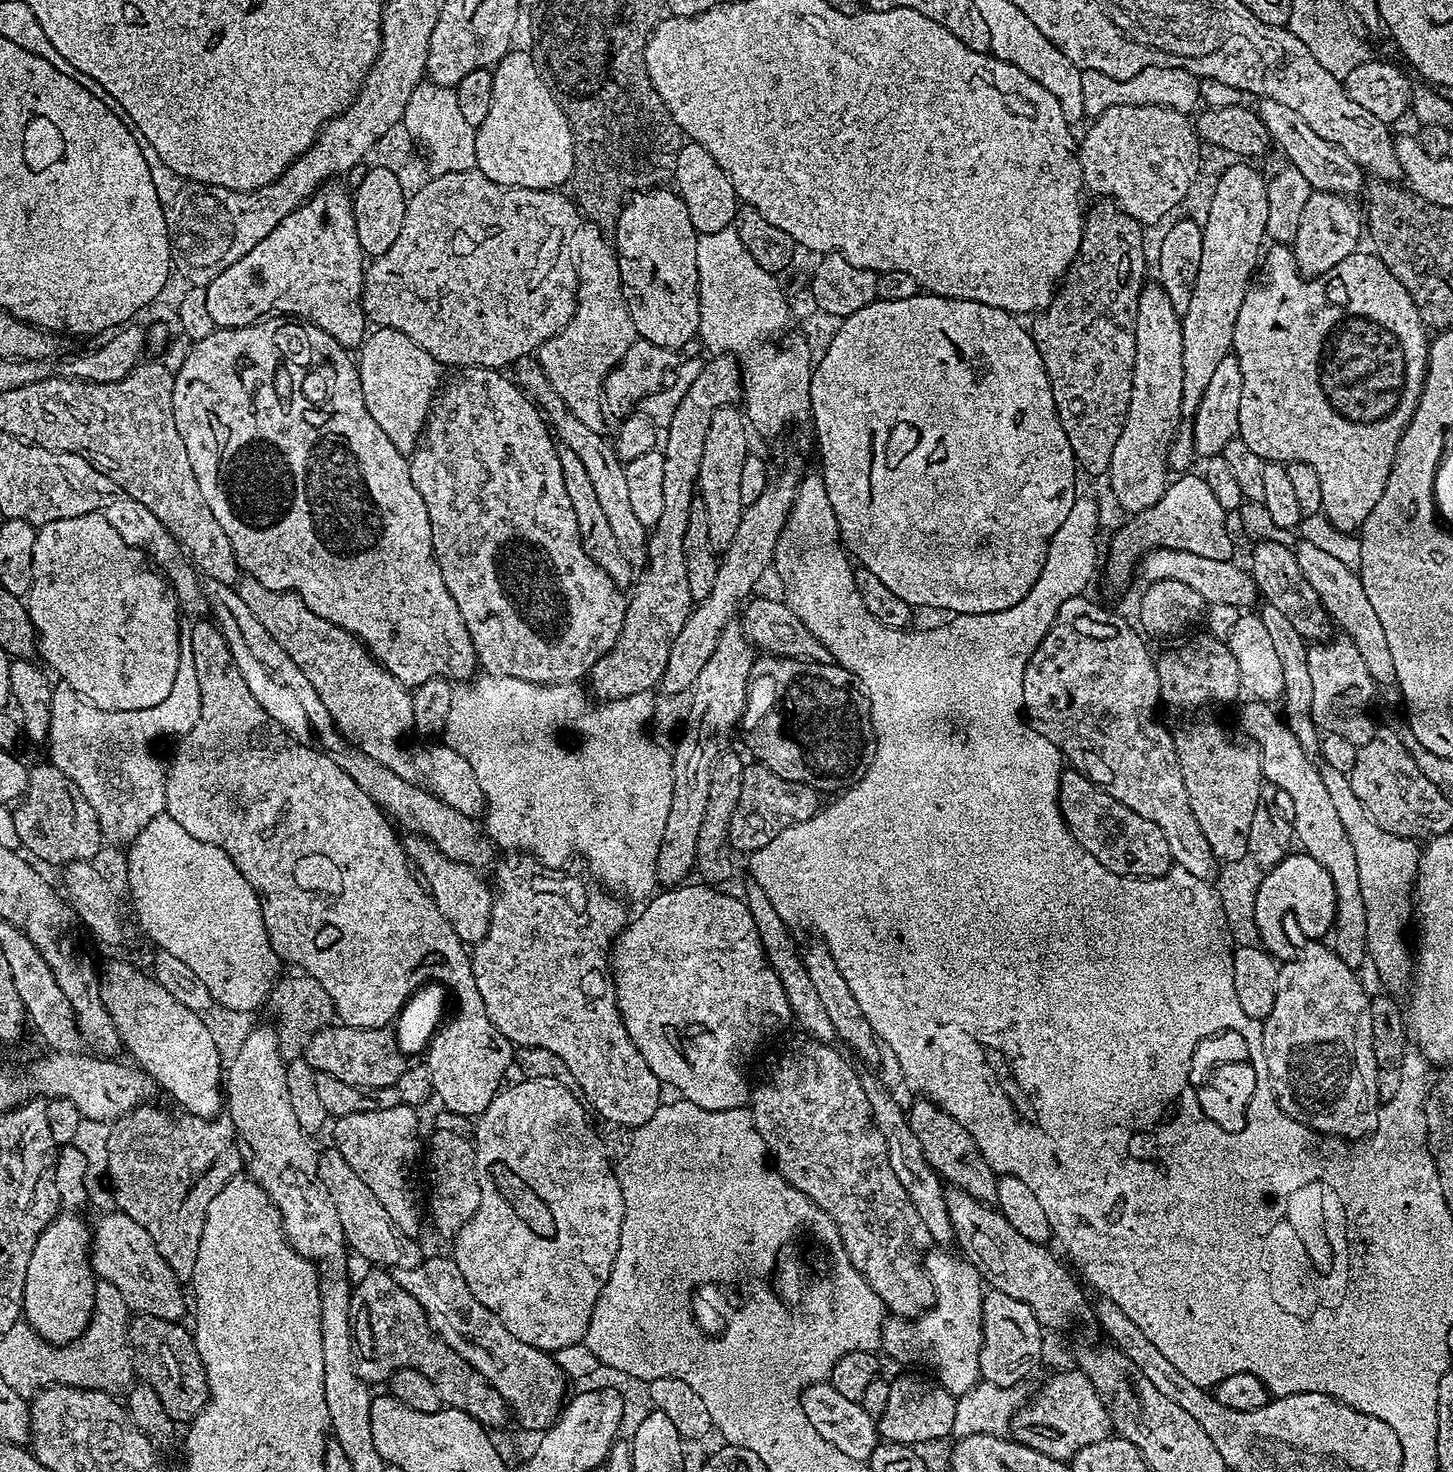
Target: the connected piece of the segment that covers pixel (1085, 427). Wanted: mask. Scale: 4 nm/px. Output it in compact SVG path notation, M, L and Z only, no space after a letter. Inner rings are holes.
M1100 202L1096 209L1087 213L1084 222L1084 233L1078 254L1074 262L1068 267L1068 275L1064 277L1055 298L1048 303L1043 312L1035 313L1030 331L1034 342L1038 346L1038 354L1042 354L1042 362L1046 366L1046 374L1050 382L1050 390L1054 394L1054 402L1058 410L1058 418L1062 422L1062 430L1066 430L1066 438L1070 438L1072 453L1076 459L1081 473L1089 472L1092 476L1105 475L1112 461L1114 446L1118 438L1122 438L1122 430L1126 422L1126 414L1130 406L1130 394L1132 393L1132 379L1134 378L1134 358L1136 357L1136 319L1138 318L1138 298L1140 291L1144 288L1146 277L1144 277L1144 232L1145 225L1139 224L1130 214L1120 209L1115 202Z

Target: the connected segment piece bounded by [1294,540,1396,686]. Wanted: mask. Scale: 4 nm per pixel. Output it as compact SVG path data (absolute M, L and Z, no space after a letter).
M1300 540L1295 545L1294 551L1298 560L1298 567L1302 570L1302 577L1310 582L1310 586L1317 591L1321 606L1328 613L1328 618L1347 639L1358 646L1358 652L1362 654L1362 660L1366 662L1366 668L1370 670L1372 679L1377 685L1390 686L1396 684L1396 671L1394 670L1394 658L1390 655L1390 646L1386 642L1386 630L1382 630L1382 622L1374 610L1370 598L1366 598L1366 590L1362 590L1362 582L1357 569L1344 565L1330 550L1321 550L1313 546L1311 542Z

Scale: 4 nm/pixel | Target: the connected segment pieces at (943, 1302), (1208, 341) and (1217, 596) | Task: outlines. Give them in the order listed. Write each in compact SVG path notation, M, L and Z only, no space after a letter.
M932 1250L927 1253L926 1271L932 1281L935 1304L916 1319L904 1319L895 1315L885 1319L882 1352L885 1357L888 1355L890 1359L897 1360L900 1364L913 1364L916 1367L912 1367L913 1369L923 1370L950 1395L959 1398L970 1391L973 1386L981 1383L980 1347L982 1346L982 1302L985 1289L982 1287L976 1267L959 1255L956 1256L951 1256L948 1250Z
M1236 162L1240 164L1232 164L1220 177L1216 180L1216 189L1212 192L1212 197L1208 200L1208 217L1202 220L1202 260L1198 267L1197 282L1194 283L1194 292L1191 295L1191 301L1189 309L1182 314L1182 323L1180 329L1182 330L1182 406L1180 407L1181 424L1176 430L1175 438L1171 442L1171 446L1168 448L1168 464L1169 469L1174 472L1186 472L1192 464L1192 460L1195 461L1196 455L1193 450L1193 428L1192 420L1195 419L1198 406L1201 405L1201 400L1205 396L1207 383L1210 382L1211 377L1215 373L1219 362L1222 362L1222 358L1226 358L1232 352L1232 339L1234 338L1234 330L1236 329L1236 323L1238 322L1238 310L1242 310L1242 302L1246 298L1248 293L1248 286L1254 279L1254 273L1257 271L1258 265L1262 259L1262 247L1260 243L1265 243L1268 231L1266 230L1266 214L1268 213L1268 180L1265 177L1260 177L1260 172L1256 168L1251 168L1251 163L1248 162Z
M1155 548L1147 552L1138 565L1139 575L1145 576L1145 581L1173 580L1190 586L1198 594L1202 594L1205 605L1226 602L1230 606L1241 610L1248 610L1255 600L1258 600L1258 591L1251 571L1247 567L1239 568L1232 560L1218 558L1202 558L1202 554L1190 554L1186 550L1173 548Z

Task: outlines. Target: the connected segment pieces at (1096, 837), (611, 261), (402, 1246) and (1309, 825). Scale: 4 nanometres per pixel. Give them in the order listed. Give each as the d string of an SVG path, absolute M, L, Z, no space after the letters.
M1061 772L1060 812L1076 843L1115 876L1155 878L1168 875L1168 869L1173 867L1170 846L1166 846L1162 830L1158 830L1154 822L1146 822L1146 818L1134 814L1134 810L1122 806L1122 802L1115 800L1103 788L1097 788L1096 783L1083 772Z
M595 226L581 227L574 237L574 263L580 279L576 309L566 326L538 350L538 363L550 386L590 430L603 433L606 409L602 403L604 379L638 339L620 281L616 250Z
M335 1146L321 1151L318 1155L318 1178L322 1178L322 1186L330 1190L330 1199L334 1201L334 1210L338 1210L338 1222L342 1222L342 1234L345 1245L352 1248L364 1260L369 1260L372 1266L383 1266L391 1270L414 1270L426 1259L426 1252L420 1249L420 1240L402 1234L398 1226L394 1226L394 1218L382 1210L382 1202L374 1198L374 1193L358 1174L354 1174L350 1162L342 1158L342 1154Z
M1249 699L1247 703L1240 708L1240 728L1253 740L1249 741L1260 753L1260 771L1263 779L1280 789L1292 809L1292 819L1296 825L1295 839L1298 841L1299 847L1310 858L1314 858L1314 862L1318 862L1318 866L1322 866L1330 874L1330 882L1334 882L1334 894L1336 895L1336 923L1334 925L1336 944L1334 943L1334 950L1338 954L1338 958L1342 958L1342 962L1346 962L1346 966L1350 966L1353 970L1359 969L1359 964L1365 963L1368 955L1367 918L1366 906L1363 905L1359 885L1357 859L1354 858L1354 847L1350 846L1346 829L1338 820L1337 809L1333 805L1329 791L1326 790L1325 783L1322 782L1317 761L1306 750L1302 750L1298 738L1294 738L1294 734L1284 723L1281 713L1277 709L1275 712L1272 709L1275 707L1271 703L1254 699Z

